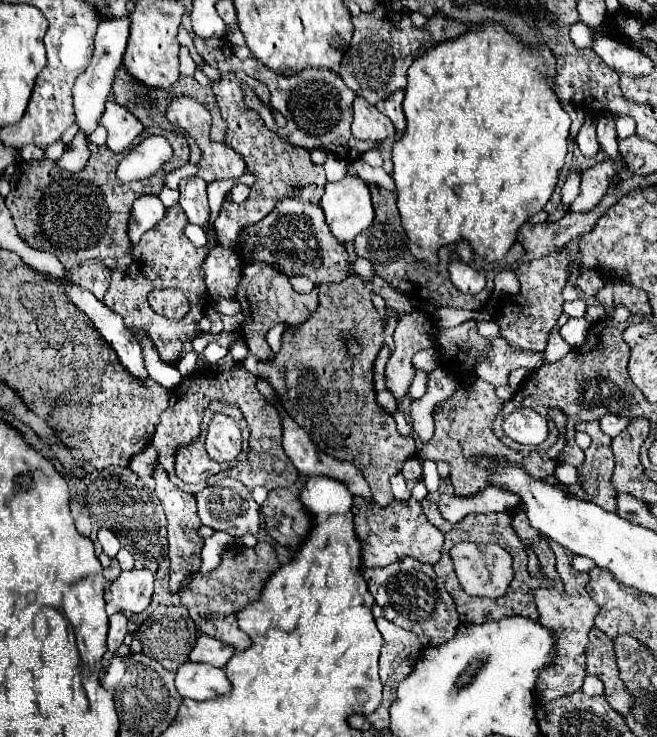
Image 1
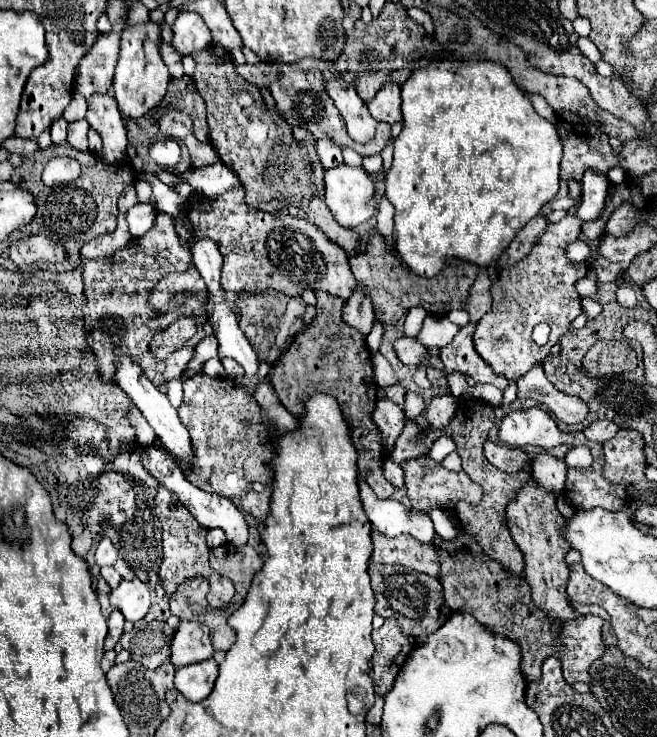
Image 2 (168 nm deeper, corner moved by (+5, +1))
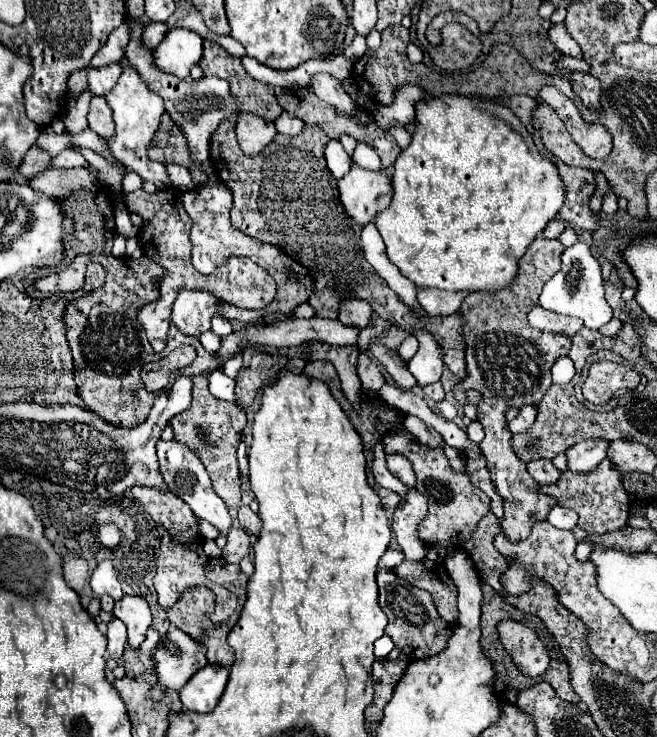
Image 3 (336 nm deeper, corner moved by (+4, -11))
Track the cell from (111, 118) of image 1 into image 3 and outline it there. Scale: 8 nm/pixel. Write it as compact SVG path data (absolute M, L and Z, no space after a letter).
M99 96L91 98L87 120L89 120L89 128L91 128L93 132L97 132L101 138L111 140L111 138L115 136L113 112L111 112L111 108L107 106L107 100L105 100L105 98L99 98Z

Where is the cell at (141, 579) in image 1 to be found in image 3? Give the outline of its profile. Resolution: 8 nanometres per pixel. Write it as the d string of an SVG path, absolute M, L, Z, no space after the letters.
M123 596L115 602L113 614L125 622L129 634L129 646L139 648L145 640L145 632L151 626L151 610L141 596Z

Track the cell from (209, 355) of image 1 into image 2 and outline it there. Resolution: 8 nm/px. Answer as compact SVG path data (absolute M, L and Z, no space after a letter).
M212 358L212 360L208 360L208 362L206 362L206 366L204 366L204 374L212 376L212 378L226 376L226 372L224 372L224 366L222 366L220 358Z

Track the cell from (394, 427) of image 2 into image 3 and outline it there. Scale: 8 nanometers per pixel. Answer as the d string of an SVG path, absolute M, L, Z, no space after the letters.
M397 452L387 454L387 468L389 468L389 472L395 474L403 484L411 484L411 486L415 484L415 472L413 472L409 460L403 458L403 454L397 454Z

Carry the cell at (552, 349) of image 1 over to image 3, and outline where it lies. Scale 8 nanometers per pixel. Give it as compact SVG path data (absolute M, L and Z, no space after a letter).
M527 404L527 406L523 406L521 410L519 410L519 416L513 420L513 422L509 422L509 430L513 432L513 434L517 434L517 432L527 432L527 428L535 422L535 416L539 414L539 406L537 404Z

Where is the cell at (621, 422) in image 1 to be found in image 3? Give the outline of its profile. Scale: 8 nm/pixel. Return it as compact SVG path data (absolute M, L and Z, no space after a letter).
M583 440L569 448L565 454L569 458L569 470L573 472L591 472L601 460L607 458L607 440Z

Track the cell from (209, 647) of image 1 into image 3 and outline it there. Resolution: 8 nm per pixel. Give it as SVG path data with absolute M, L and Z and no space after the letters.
M173 628L167 632L153 652L155 672L159 676L159 686L153 690L153 698L161 700L161 690L165 688L181 690L197 670L209 664L205 654L207 648L183 630Z

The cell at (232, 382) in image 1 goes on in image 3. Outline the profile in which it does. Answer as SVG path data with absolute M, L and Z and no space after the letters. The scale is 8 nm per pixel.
M205 374L193 376L193 402L187 410L183 410L179 416L173 416L173 430L175 440L187 444L205 464L209 478L213 482L215 492L219 498L227 504L227 508L237 508L241 502L241 478L239 478L239 462L237 462L237 444L239 444L239 432L245 428L245 410L239 408L235 402L225 402L209 392L209 382Z

